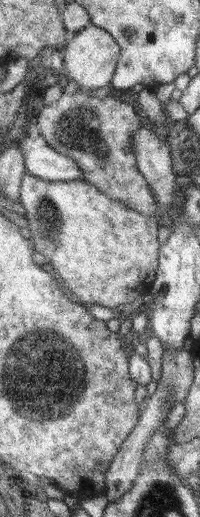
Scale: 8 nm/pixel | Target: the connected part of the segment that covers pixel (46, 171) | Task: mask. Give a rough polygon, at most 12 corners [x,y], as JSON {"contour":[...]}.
{"contour":[[42,135],[19,147],[30,175],[44,181],[84,181],[76,161]]}

